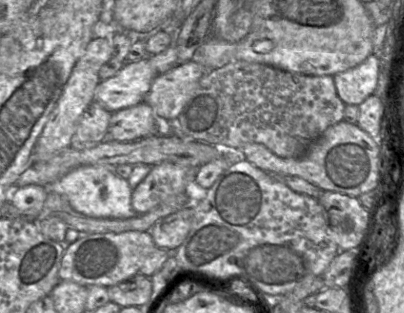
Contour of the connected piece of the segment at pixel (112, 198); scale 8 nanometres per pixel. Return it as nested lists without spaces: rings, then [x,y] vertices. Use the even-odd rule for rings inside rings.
[[[79,166],[46,188],[64,196],[73,210],[88,217],[127,219],[138,215],[131,204],[133,189],[128,180],[119,177],[112,167]]]

